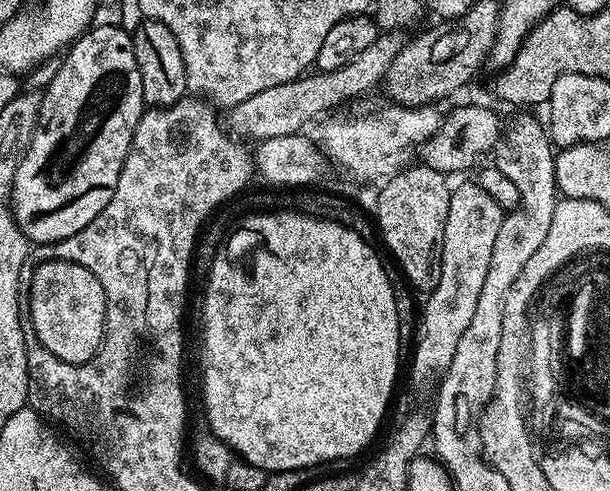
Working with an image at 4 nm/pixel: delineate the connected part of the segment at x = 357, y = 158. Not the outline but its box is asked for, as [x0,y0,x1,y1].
[320,101,444,183]

